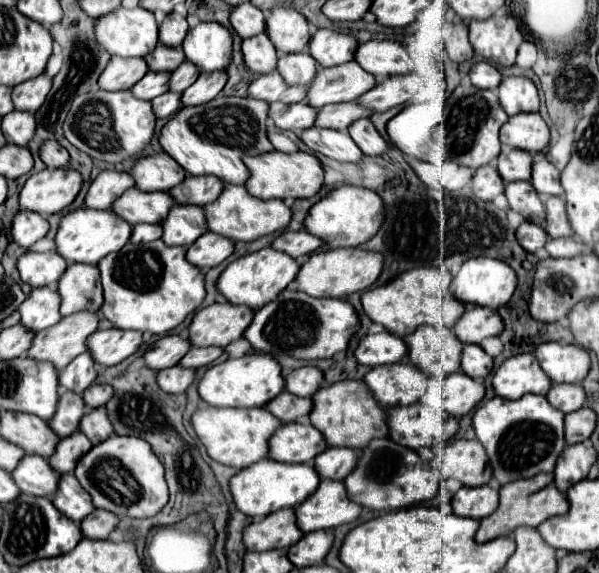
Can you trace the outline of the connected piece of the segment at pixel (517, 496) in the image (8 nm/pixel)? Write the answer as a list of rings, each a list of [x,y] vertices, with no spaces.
[[[546,476],[546,484],[544,488],[534,488],[532,492],[526,492],[526,480],[524,482],[512,482],[508,486],[502,486],[500,488],[500,506],[496,508],[494,514],[486,516],[482,522],[480,522],[480,528],[476,532],[476,542],[490,542],[494,538],[500,538],[500,536],[510,536],[514,528],[518,526],[530,526],[530,528],[536,528],[540,522],[544,522],[546,518],[550,516],[558,516],[558,514],[566,514],[568,512],[568,502],[564,498],[564,494],[560,490],[556,490],[554,482],[550,480],[550,476]]]

